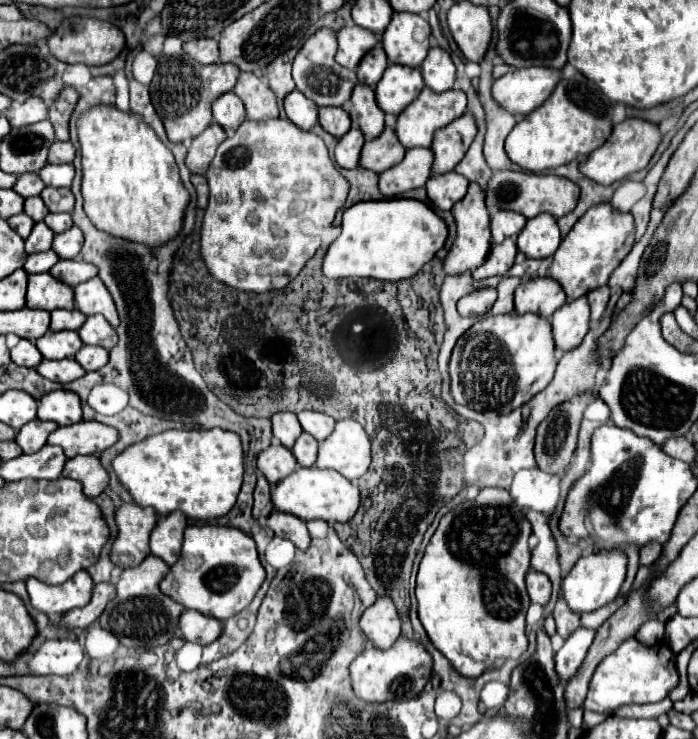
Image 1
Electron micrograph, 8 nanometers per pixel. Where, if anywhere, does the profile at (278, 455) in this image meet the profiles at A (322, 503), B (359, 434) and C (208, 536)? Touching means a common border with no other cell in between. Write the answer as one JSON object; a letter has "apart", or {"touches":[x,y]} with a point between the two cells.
{"A":{"touches":[284,477]},"B":"apart","C":"apart"}

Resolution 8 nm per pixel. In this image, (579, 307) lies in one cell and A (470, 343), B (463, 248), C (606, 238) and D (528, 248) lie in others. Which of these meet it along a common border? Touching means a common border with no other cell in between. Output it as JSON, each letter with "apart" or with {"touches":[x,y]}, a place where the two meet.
{"A":{"touches":[552,335]},"B":"apart","C":{"touches":[576,297]},"D":"apart"}

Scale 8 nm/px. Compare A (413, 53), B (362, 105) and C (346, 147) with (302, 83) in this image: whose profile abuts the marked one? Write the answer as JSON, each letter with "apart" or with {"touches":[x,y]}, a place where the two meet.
{"A":"apart","B":{"touches":[351,93]},"C":"apart"}

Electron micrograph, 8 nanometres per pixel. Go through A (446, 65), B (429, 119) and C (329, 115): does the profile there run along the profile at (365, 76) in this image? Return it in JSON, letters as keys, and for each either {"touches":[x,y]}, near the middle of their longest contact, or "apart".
{"A":"apart","B":"apart","C":"apart"}

